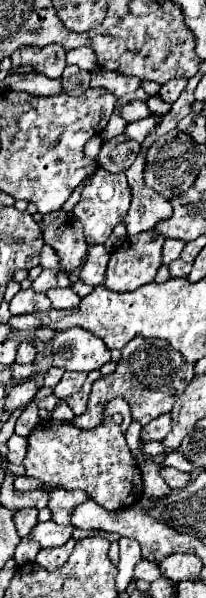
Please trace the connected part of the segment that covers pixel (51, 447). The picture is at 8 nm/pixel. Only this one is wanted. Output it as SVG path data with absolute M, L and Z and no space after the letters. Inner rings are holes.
M112 415L112 417L104 419L98 427L88 429L88 431L78 429L72 423L64 423L64 421L56 421L56 419L40 421L28 437L28 453L22 461L26 475L36 477L40 481L38 489L42 489L42 491L52 491L58 487L64 487L68 491L80 489L80 491L88 493L92 499L96 499L96 503L100 503L106 509L126 509L126 507L134 505L142 497L142 489L144 489L142 475L140 475L140 467L136 465L136 459L130 453L130 447L126 445L120 425L122 425L120 415Z

